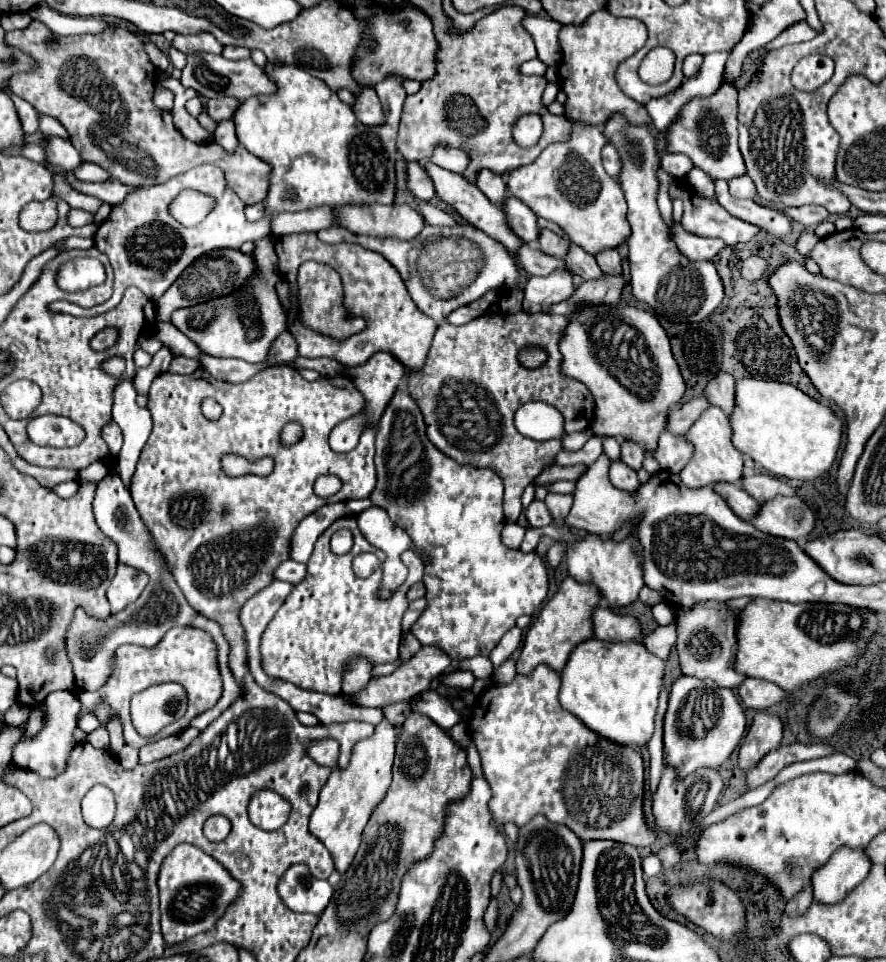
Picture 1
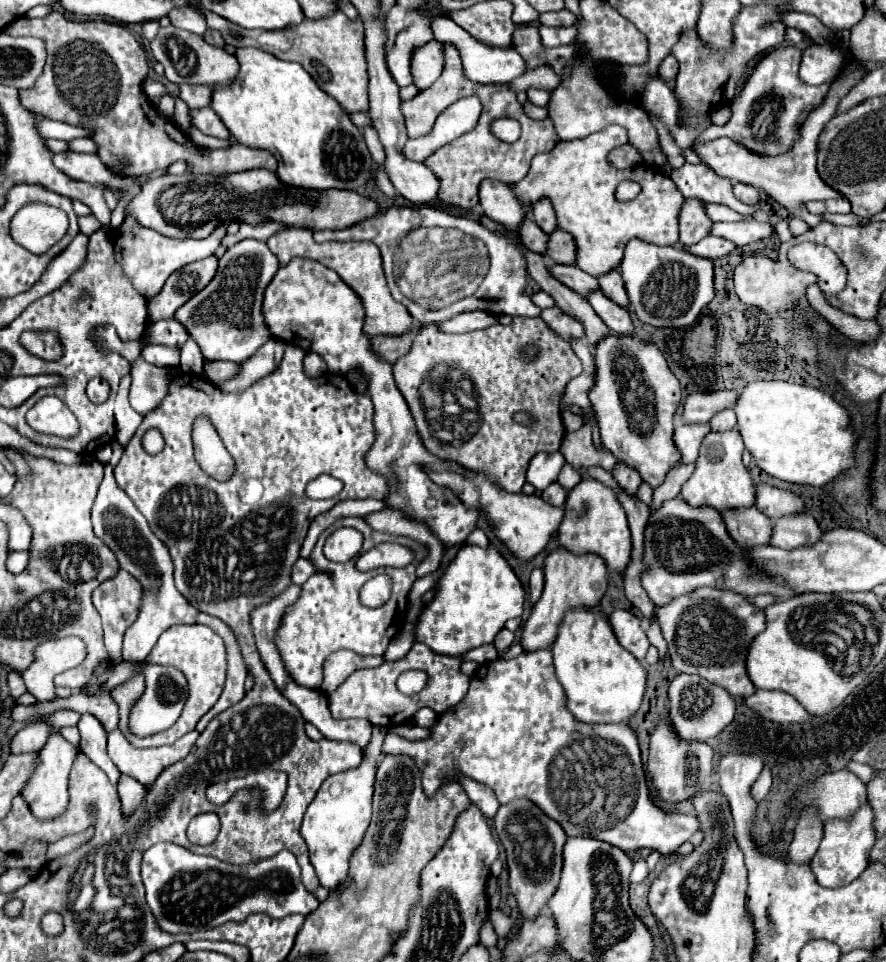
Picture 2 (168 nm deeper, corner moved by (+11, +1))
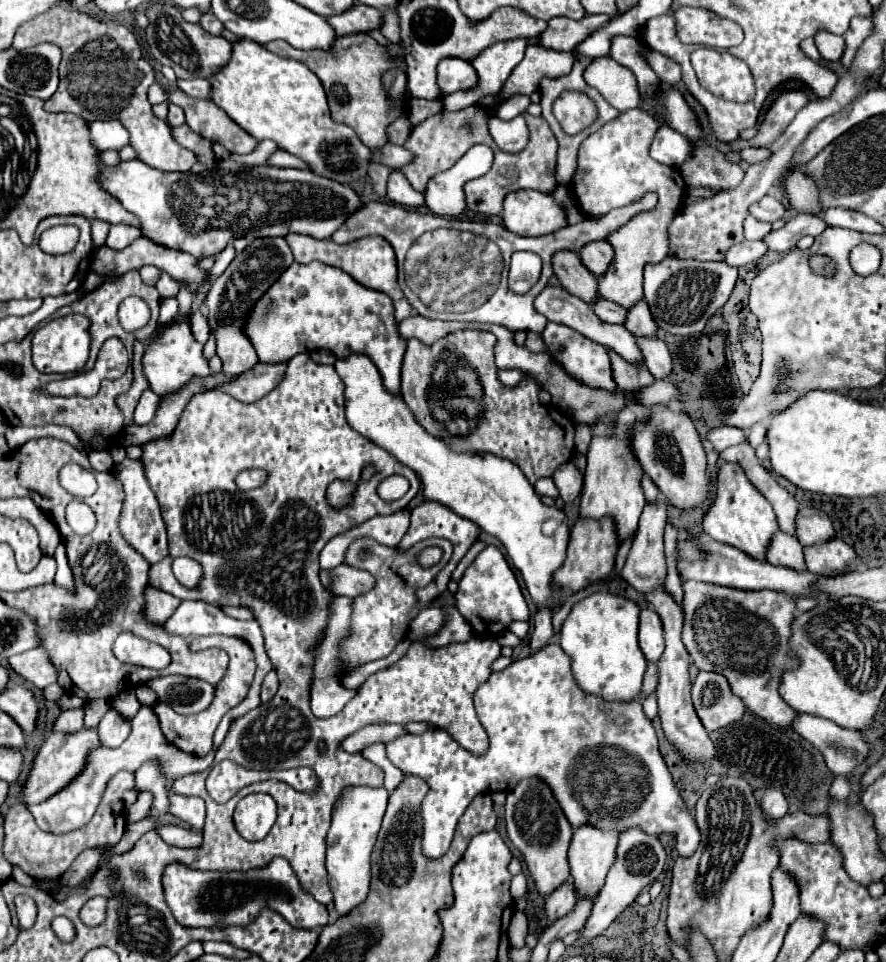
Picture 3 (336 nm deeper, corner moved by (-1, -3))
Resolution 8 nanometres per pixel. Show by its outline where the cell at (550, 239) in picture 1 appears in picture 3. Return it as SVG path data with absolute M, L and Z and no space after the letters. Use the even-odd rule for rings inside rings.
M594 240L592 244L586 244L584 248L580 248L578 252L582 264L586 264L586 268L592 272L592 276L602 276L606 272L606 268L612 262L612 246L606 244L606 240Z

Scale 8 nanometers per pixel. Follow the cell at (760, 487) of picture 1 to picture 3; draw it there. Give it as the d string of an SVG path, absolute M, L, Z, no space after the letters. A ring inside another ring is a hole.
M800 508L796 514L796 538L802 546L812 546L834 536L830 518L818 508Z

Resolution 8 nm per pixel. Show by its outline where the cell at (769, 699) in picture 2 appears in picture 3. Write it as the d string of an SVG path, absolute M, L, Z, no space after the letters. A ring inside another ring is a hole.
M796 712L792 730L822 752L826 766L836 776L852 772L868 756L868 744L860 732L840 728L830 720Z

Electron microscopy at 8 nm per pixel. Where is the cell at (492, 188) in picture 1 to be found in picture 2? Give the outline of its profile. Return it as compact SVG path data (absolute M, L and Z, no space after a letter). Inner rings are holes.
M484 180L480 184L480 206L490 220L506 228L518 228L532 212L532 206L520 204L508 184L494 180Z

